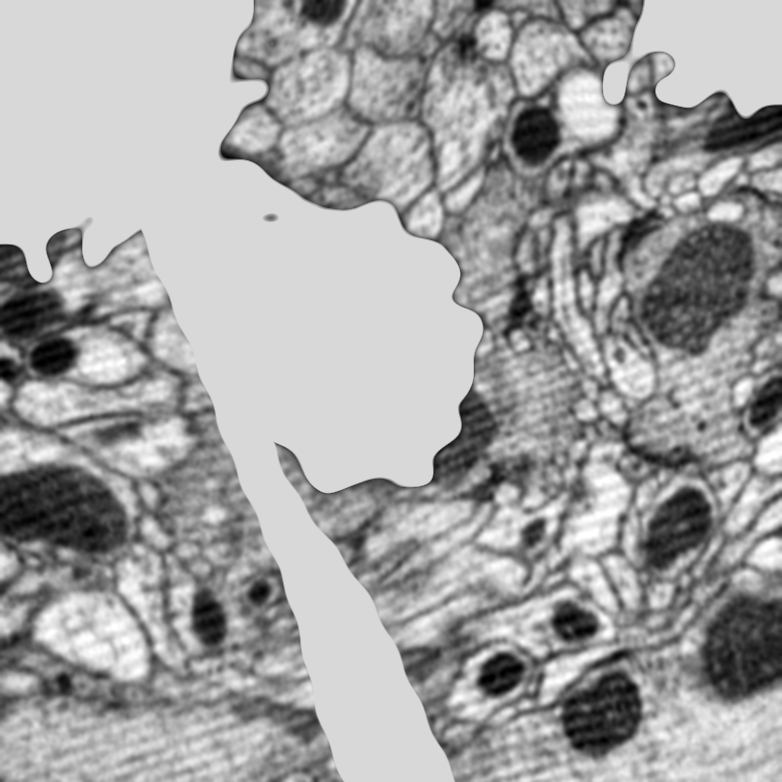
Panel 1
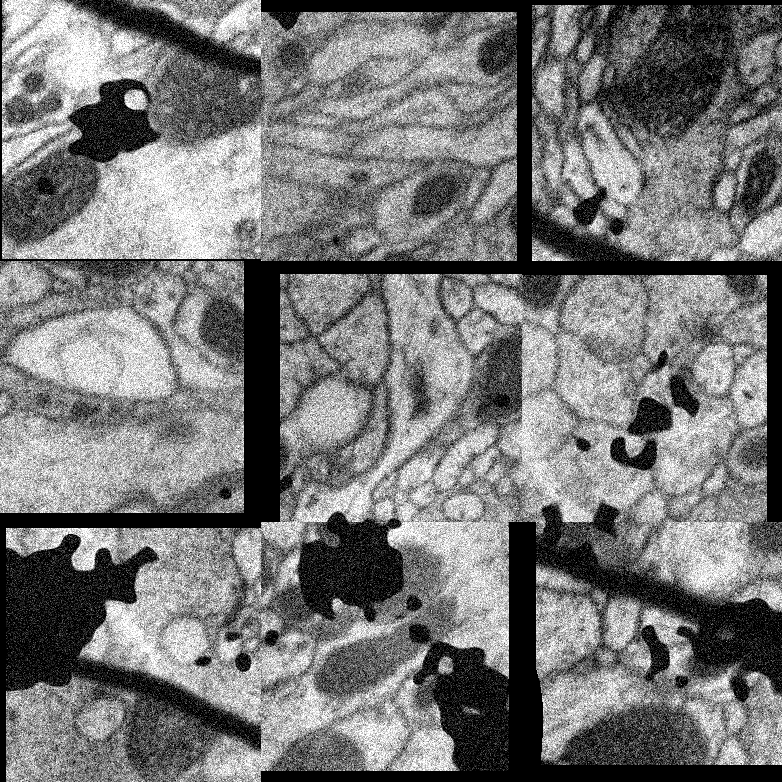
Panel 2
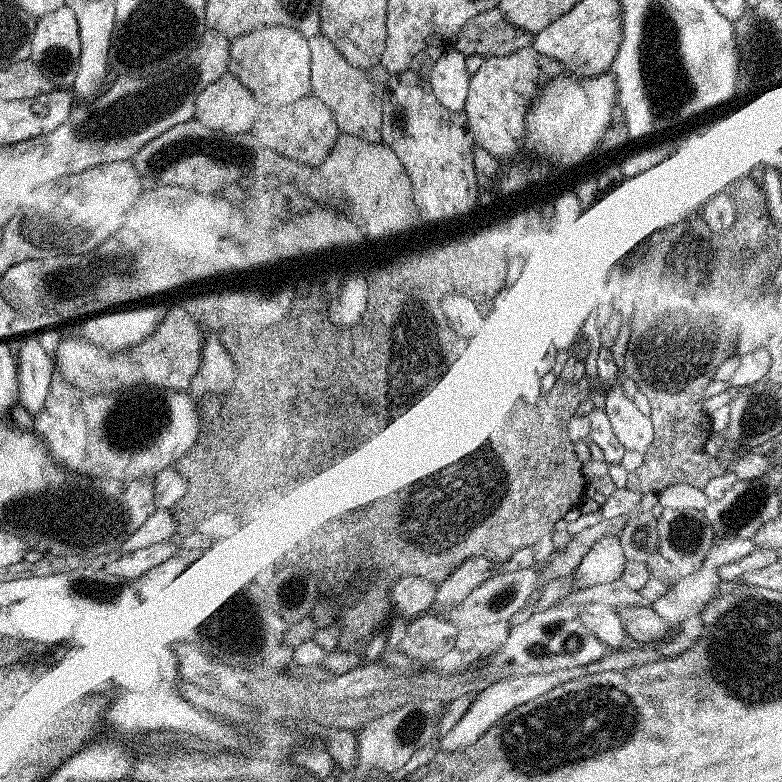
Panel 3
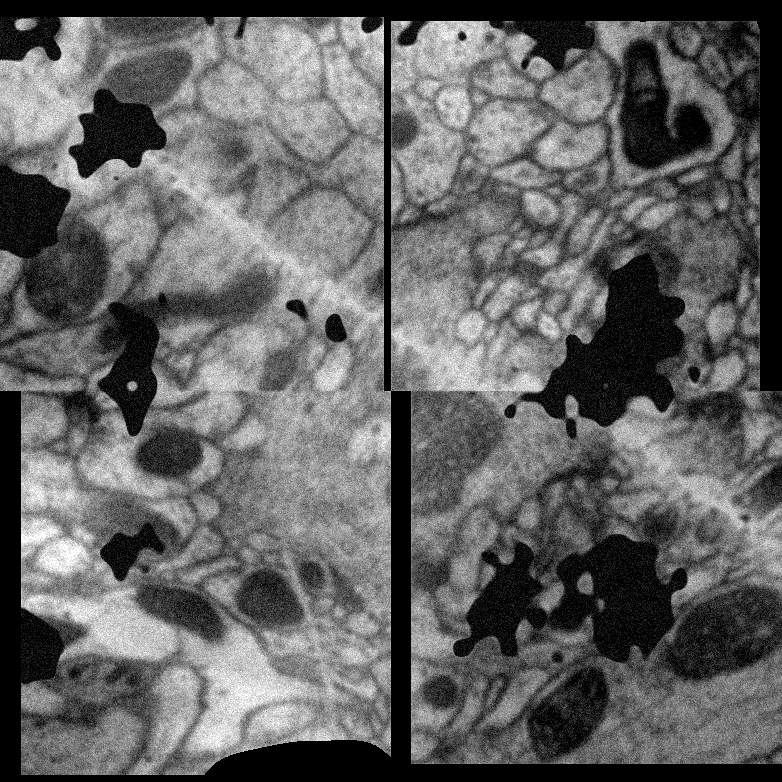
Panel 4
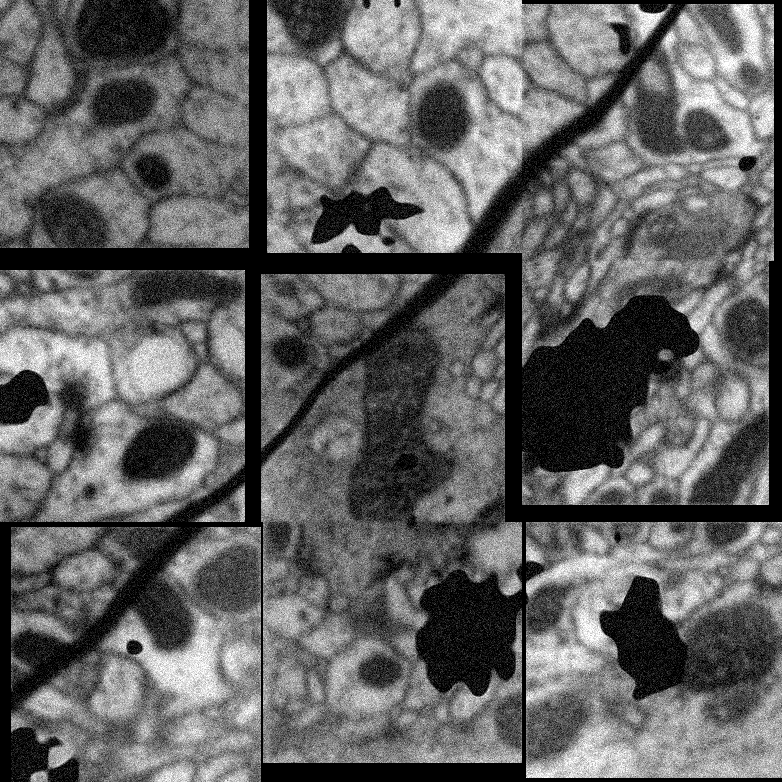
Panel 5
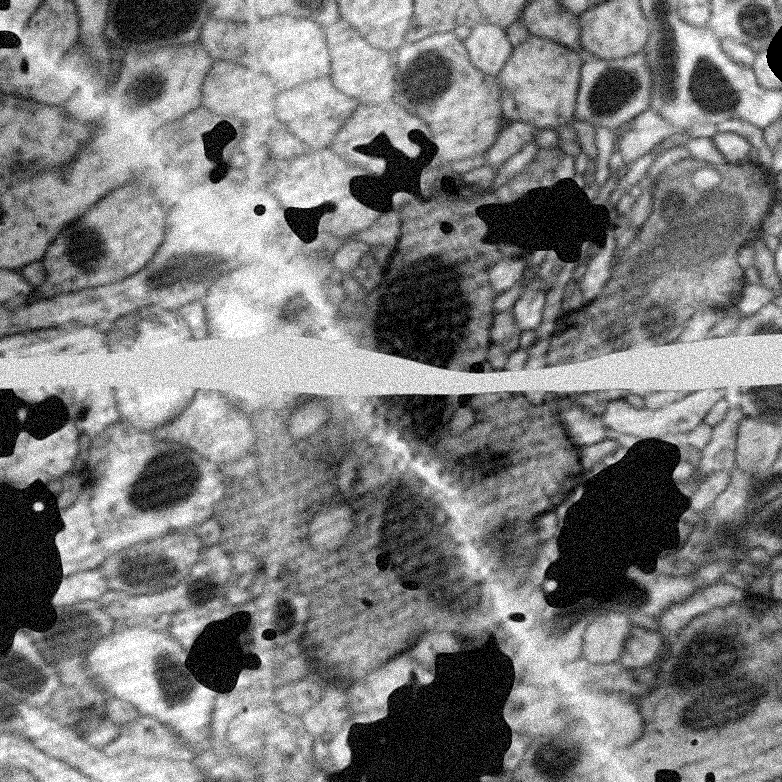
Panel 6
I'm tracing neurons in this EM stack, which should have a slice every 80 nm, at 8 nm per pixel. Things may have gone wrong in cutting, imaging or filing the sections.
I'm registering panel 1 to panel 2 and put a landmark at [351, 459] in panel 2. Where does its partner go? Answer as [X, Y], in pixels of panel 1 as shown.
[615, 154]

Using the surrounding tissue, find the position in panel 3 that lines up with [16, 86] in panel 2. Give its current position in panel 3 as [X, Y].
[529, 634]

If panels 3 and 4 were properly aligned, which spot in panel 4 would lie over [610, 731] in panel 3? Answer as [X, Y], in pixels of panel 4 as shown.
[589, 716]

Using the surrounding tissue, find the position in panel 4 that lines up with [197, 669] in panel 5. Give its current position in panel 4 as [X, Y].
[252, 668]

